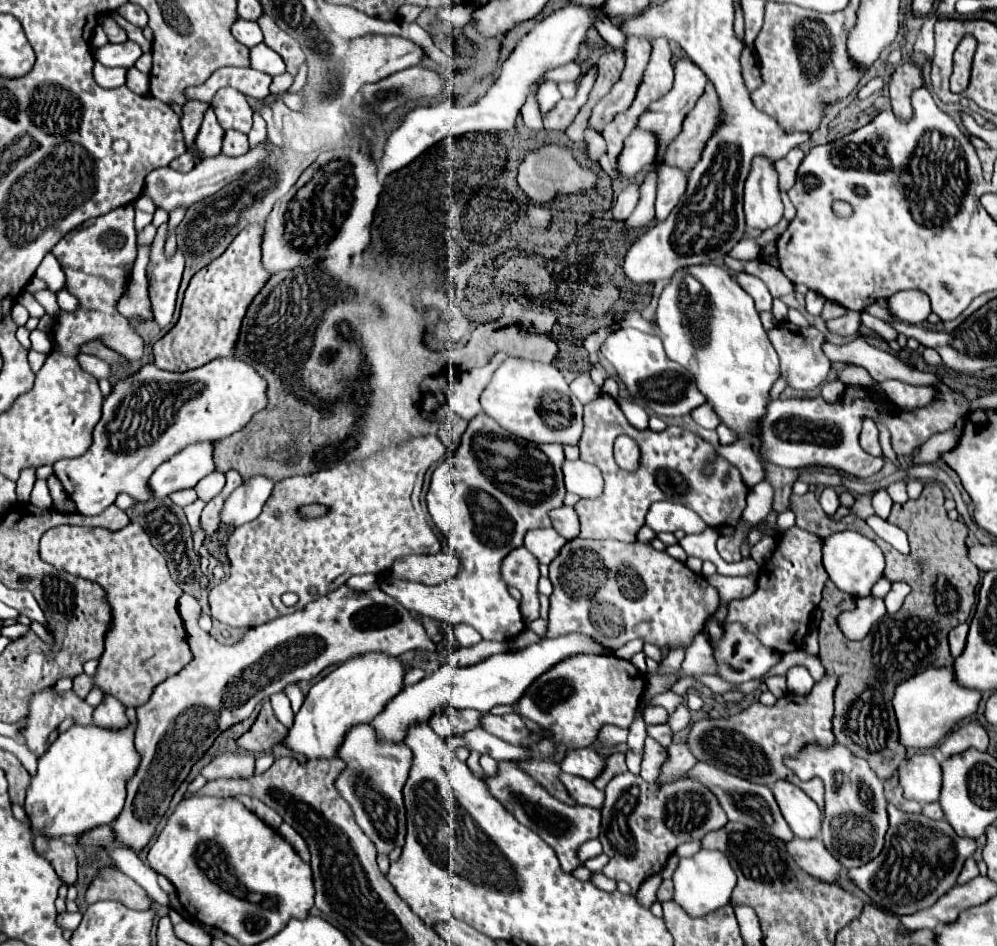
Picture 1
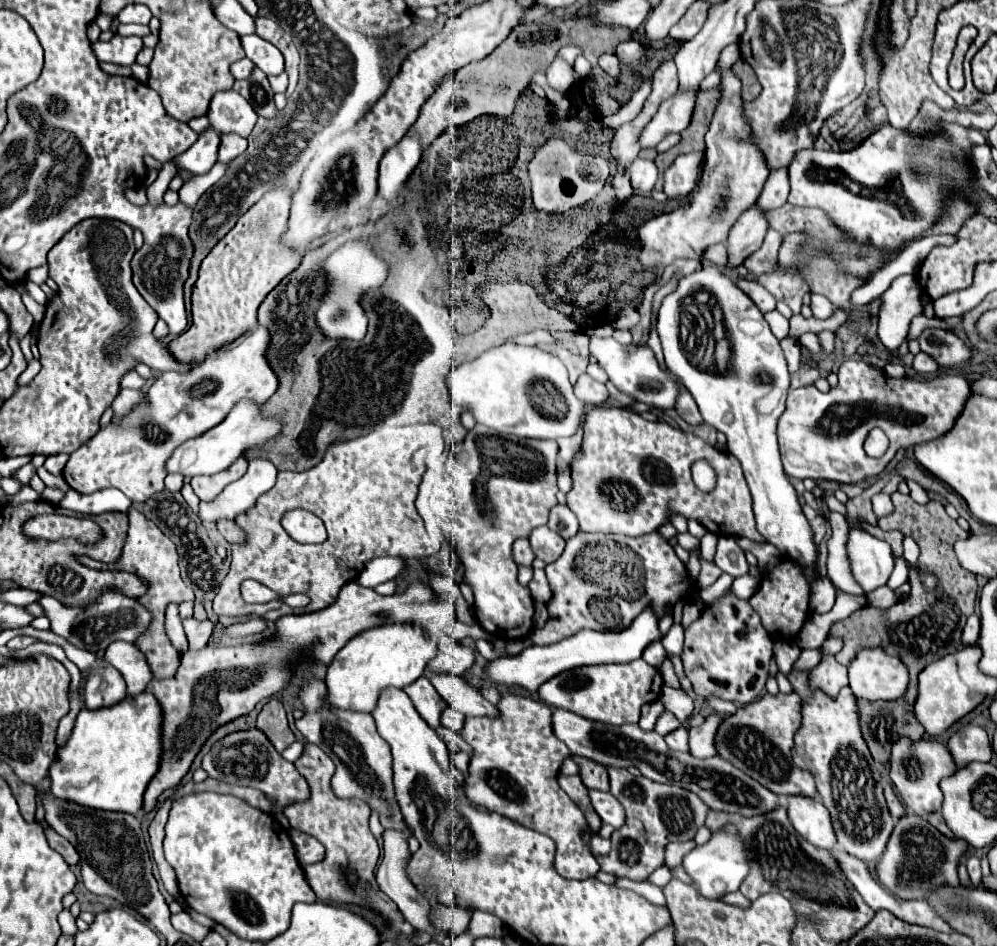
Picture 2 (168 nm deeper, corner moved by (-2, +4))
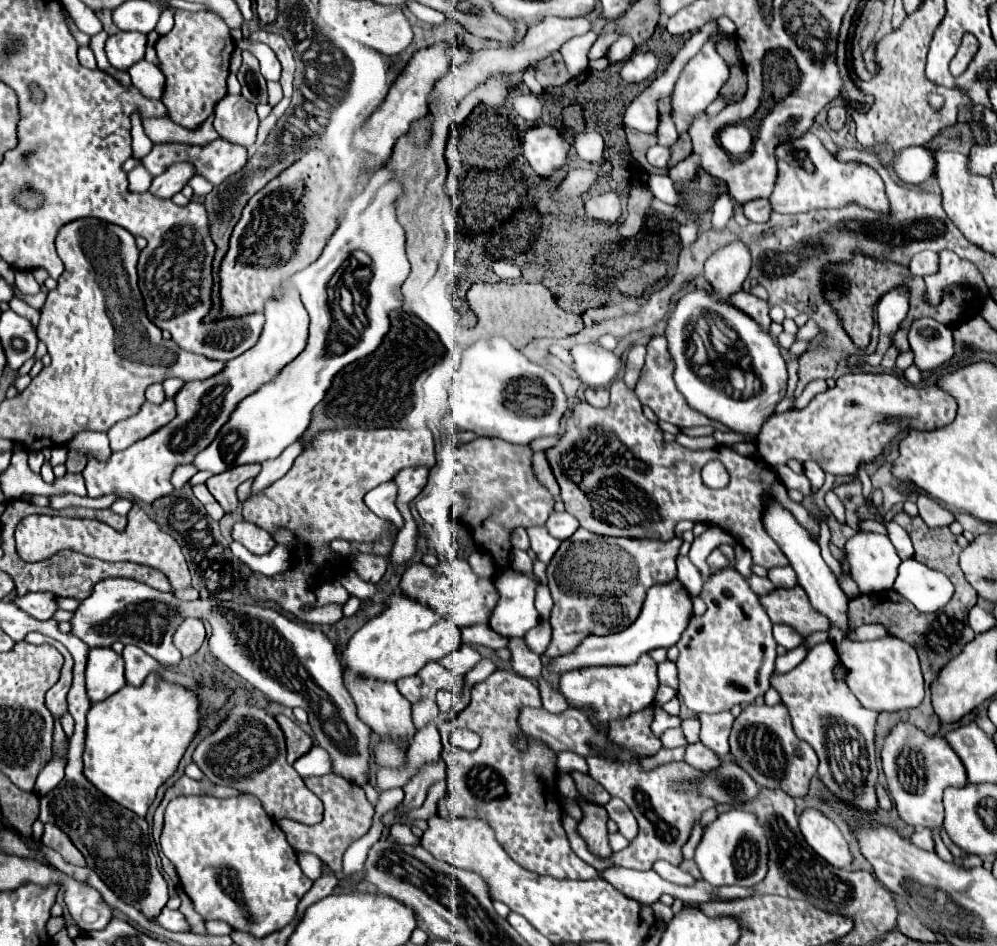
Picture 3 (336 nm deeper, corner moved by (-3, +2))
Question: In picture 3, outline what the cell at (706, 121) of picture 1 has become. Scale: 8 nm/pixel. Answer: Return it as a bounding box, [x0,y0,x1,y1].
[656,112,678,146]

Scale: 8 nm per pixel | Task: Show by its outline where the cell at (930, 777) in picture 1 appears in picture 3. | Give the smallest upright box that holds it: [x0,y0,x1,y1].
[882,724,968,828]

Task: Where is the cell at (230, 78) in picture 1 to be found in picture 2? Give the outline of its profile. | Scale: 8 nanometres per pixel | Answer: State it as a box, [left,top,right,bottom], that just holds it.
[231,58,255,80]

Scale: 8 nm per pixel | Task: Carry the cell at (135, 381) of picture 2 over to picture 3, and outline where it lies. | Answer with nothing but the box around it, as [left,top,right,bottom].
[146,384,166,404]

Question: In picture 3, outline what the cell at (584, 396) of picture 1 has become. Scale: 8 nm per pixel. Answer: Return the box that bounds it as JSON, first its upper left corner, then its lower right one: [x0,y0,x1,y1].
[584,386,610,408]

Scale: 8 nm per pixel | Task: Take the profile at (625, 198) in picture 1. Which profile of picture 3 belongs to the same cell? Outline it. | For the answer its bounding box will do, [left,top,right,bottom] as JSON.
[648,144,672,168]

